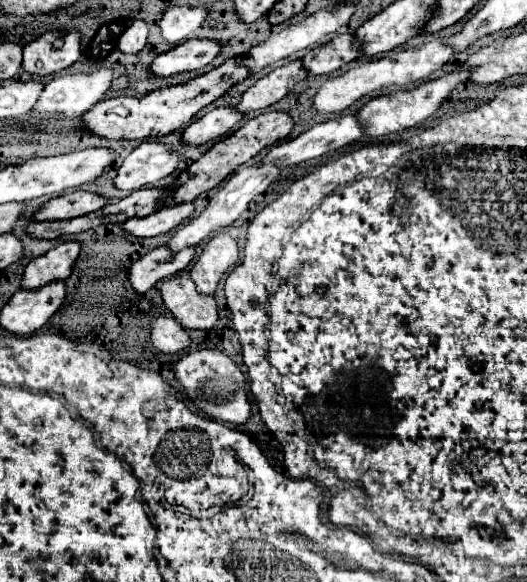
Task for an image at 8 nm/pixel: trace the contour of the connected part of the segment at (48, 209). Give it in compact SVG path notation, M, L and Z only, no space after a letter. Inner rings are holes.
M72 191L72 193L64 193L60 197L50 199L48 203L44 203L36 213L34 213L34 221L58 221L58 219L72 219L72 217L80 217L84 213L90 213L94 209L104 207L108 201L96 193L90 191Z

